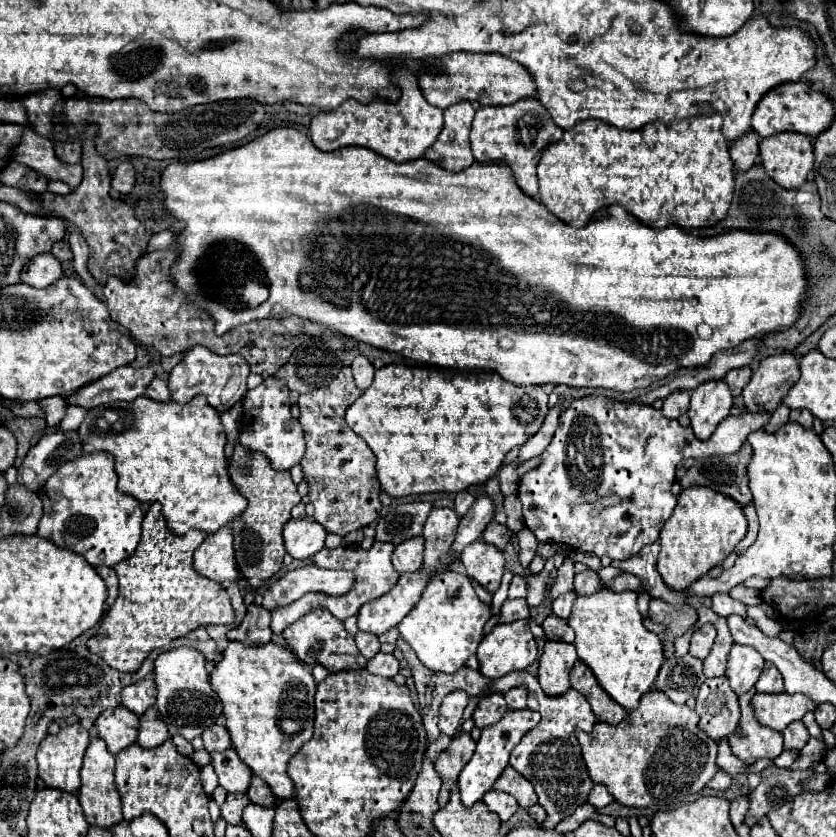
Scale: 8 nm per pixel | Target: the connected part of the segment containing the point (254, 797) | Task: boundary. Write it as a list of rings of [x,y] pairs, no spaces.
[[[253,776],[253,780],[251,780],[251,786],[249,786],[249,790],[247,790],[247,796],[249,796],[249,800],[251,800],[253,804],[257,804],[257,806],[271,808],[271,806],[277,804],[277,798],[271,794],[269,786],[267,786],[261,778],[257,778],[257,776]]]

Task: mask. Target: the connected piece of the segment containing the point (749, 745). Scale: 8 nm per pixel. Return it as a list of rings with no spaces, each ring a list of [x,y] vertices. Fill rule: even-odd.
[[[749,690],[743,696],[739,696],[741,730],[739,734],[729,738],[729,746],[733,754],[745,764],[753,764],[759,758],[775,760],[783,752],[781,732],[775,732],[767,726],[763,728],[763,724],[759,724],[759,720],[755,718],[751,707],[753,696],[755,696],[755,690]]]

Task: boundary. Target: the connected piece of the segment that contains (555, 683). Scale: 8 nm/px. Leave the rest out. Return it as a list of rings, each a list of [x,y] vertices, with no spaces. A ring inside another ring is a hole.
[[[547,640],[539,660],[539,684],[547,696],[561,696],[569,686],[569,672],[577,660],[573,644]]]

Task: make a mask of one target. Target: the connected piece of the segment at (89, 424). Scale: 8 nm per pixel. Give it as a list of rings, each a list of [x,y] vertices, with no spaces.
[[[139,396],[135,398],[133,402],[115,402],[115,404],[107,404],[107,406],[99,406],[99,408],[91,408],[85,416],[85,420],[81,422],[79,426],[79,438],[83,442],[83,452],[85,454],[93,454],[93,450],[105,450],[107,454],[111,454],[115,458],[115,470],[117,470],[117,476],[119,476],[119,484],[117,484],[117,490],[123,492],[123,494],[129,494],[133,498],[137,498],[139,502],[159,502],[163,506],[163,514],[167,518],[167,526],[171,528],[173,534],[185,534],[187,530],[191,528],[199,528],[199,530],[205,530],[207,534],[211,532],[217,532],[221,526],[227,526],[227,522],[231,522],[235,516],[239,516],[243,512],[243,508],[247,506],[245,498],[235,490],[235,486],[231,484],[231,478],[229,478],[229,472],[227,472],[227,460],[225,460],[225,442],[227,442],[227,436],[223,432],[223,424],[221,424],[221,418],[219,414],[207,404],[205,396],[195,396],[191,402],[187,404],[177,404],[177,402],[157,402],[157,400],[151,400],[147,396]]]

